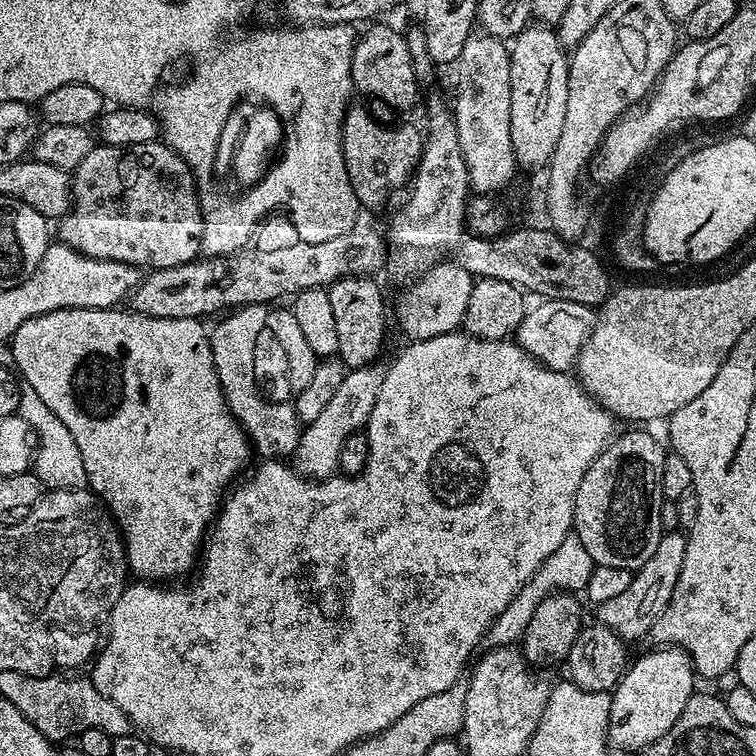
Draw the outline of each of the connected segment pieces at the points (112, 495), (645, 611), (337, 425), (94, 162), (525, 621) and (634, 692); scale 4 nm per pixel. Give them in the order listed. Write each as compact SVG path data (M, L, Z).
M63 308L50 314L42 314L38 318L30 318L30 322L22 322L22 326L18 326L18 330L10 341L13 360L11 363L15 371L22 377L23 383L32 388L34 394L38 394L42 402L46 402L46 406L50 406L58 422L62 422L62 426L70 430L70 435L74 437L74 442L78 445L78 454L82 454L82 466L86 466L88 488L99 497L112 519L116 521L116 527L120 529L124 541L124 554L129 569L133 573L137 572L140 575L137 577L140 578L147 577L144 576L147 572L183 570L184 556L176 549L180 540L205 531L204 516L211 517L217 511L222 493L241 475L239 472L248 464L249 438L228 409L218 374L215 372L214 358L211 357L209 333L206 330L204 332L200 324L203 323L199 319L150 318L140 316L131 310L117 310L116 308Z
M665 531L658 542L658 550L654 550L650 562L635 569L630 586L626 586L626 590L622 590L622 594L617 594L615 598L610 598L607 602L598 605L595 609L595 619L610 630L614 630L614 634L618 634L620 639L625 642L640 640L643 636L645 639L651 633L654 622L660 617L660 611L670 602L670 594L674 594L674 582L678 582L678 574L682 570L682 558L686 558L687 545L687 535L681 534L679 531Z
M365 366L345 371L342 386L334 390L330 403L301 431L300 441L291 453L290 464L301 476L327 478L339 469L339 452L343 443L357 430L363 429L374 410L378 390L384 381L384 372L376 366Z
M153 142L150 144L135 144L125 148L110 146L109 144L93 146L90 154L86 154L86 158L82 158L82 162L78 162L78 166L71 173L70 179L72 181L72 207L68 209L65 216L59 217L59 243L70 246L75 252L80 252L83 256L98 258L99 260L109 260L110 262L122 262L141 270L182 266L183 264L189 264L191 260L195 260L201 255L200 235L204 229L204 214L200 210L200 196L198 195L196 177L188 169L188 163L173 148L168 147L167 144Z
M575 534L562 538L562 546L558 546L558 550L554 550L554 554L550 554L546 562L542 562L542 566L528 579L526 586L518 590L510 606L506 606L506 610L502 610L502 614L498 614L492 621L492 625L488 627L487 643L492 646L512 646L523 641L526 626L530 626L530 618L534 618L534 610L538 610L538 602L542 602L542 598L546 598L552 592L576 594L579 593L579 588L580 591L587 589L593 567L586 546L582 546L582 542Z
M660 646L656 652L648 652L629 663L624 671L624 677L616 685L611 693L612 705L610 706L610 718L608 719L608 743L613 749L625 748L626 751L635 753L648 744L653 744L662 734L678 722L682 710L688 699L694 694L694 673L692 671L692 659L675 646Z

